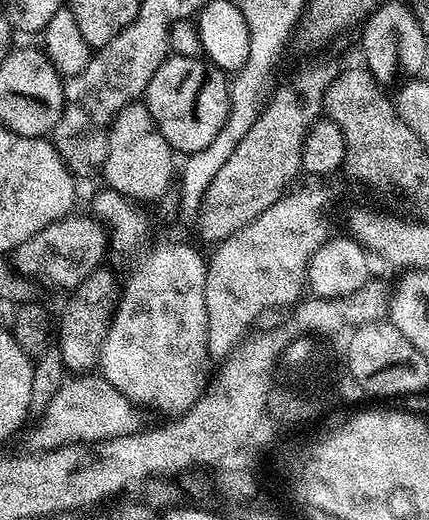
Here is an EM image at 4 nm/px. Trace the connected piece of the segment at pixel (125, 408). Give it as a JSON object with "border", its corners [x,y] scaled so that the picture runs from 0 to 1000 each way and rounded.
{"border":[[[191,719],[152,729],[96,794],[79,835],[91,860],[100,863],[266,844],[270,838],[310,835],[326,823],[317,794],[310,775],[273,754],[235,721]]]}

